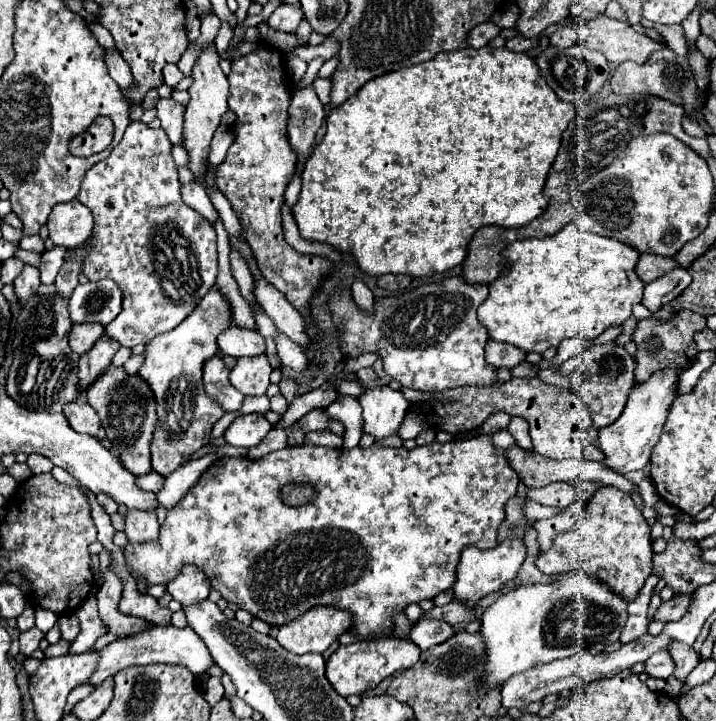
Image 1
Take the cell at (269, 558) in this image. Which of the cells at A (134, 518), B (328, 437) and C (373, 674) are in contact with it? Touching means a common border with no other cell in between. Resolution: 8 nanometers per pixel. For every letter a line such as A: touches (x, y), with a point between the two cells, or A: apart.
A: touches (148, 540)
B: touches (323, 446)
C: touches (374, 637)

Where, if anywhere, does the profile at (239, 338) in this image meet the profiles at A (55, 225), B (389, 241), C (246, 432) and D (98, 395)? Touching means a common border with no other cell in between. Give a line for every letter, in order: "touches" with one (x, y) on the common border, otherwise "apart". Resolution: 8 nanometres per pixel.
A: apart
B: apart
C: apart
D: apart

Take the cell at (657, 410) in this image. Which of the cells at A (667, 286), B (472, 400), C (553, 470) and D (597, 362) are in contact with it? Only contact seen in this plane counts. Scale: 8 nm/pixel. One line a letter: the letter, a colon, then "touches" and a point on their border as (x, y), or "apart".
A: apart
B: touches (600, 447)
C: touches (612, 470)
D: touches (622, 410)

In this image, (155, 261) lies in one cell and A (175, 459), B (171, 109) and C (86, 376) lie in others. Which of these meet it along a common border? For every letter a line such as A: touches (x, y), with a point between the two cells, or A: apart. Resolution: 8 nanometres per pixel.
A: touches (183, 319)
B: touches (167, 136)
C: touches (112, 339)

